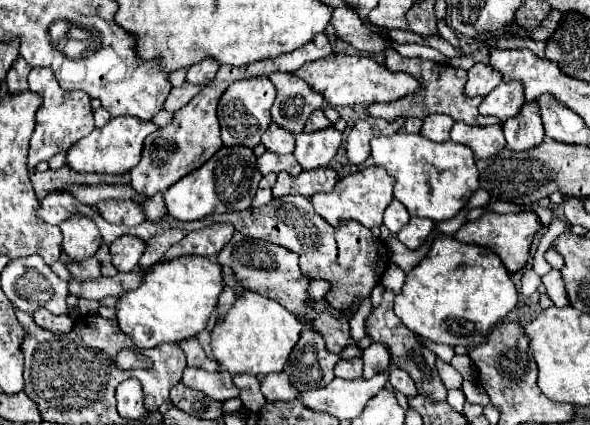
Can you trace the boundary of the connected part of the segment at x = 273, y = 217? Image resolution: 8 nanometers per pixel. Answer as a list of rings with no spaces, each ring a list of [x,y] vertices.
[[[58,192],[54,196],[46,196],[46,200],[42,200],[40,208],[38,208],[38,216],[42,216],[42,220],[46,220],[48,224],[60,224],[60,222],[68,220],[72,214],[82,214],[82,216],[90,218],[92,222],[96,222],[96,226],[102,234],[102,240],[108,246],[124,234],[136,236],[136,238],[146,242],[146,240],[158,236],[158,232],[162,228],[180,228],[180,230],[186,230],[186,232],[194,232],[194,230],[206,228],[206,226],[216,224],[216,222],[230,222],[244,236],[260,238],[260,240],[266,240],[266,242],[272,242],[276,246],[282,246],[286,250],[296,252],[298,258],[300,258],[302,274],[308,280],[328,280],[330,282],[330,290],[326,292],[324,298],[330,302],[330,306],[334,306],[338,310],[348,310],[350,306],[354,306],[356,300],[370,298],[372,288],[380,282],[380,278],[382,278],[382,274],[388,266],[388,246],[386,246],[386,242],[382,244],[380,238],[374,238],[374,234],[368,228],[362,228],[362,224],[358,224],[358,222],[342,224],[342,228],[334,228],[334,226],[326,224],[326,220],[322,220],[314,212],[312,202],[304,196],[272,198],[262,208],[248,208],[248,210],[232,212],[232,214],[226,214],[226,216],[208,216],[208,218],[194,220],[194,222],[180,222],[180,220],[174,220],[166,214],[158,222],[146,220],[146,222],[142,222],[140,226],[134,226],[134,228],[114,226],[114,224],[106,222],[92,206],[78,202],[70,192]]]

